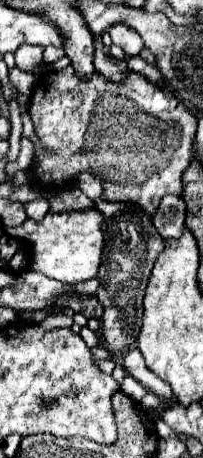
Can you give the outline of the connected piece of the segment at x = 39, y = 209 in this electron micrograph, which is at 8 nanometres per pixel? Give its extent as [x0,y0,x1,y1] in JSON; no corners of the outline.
[24,198,50,222]

